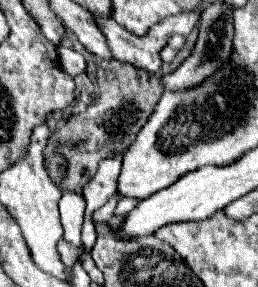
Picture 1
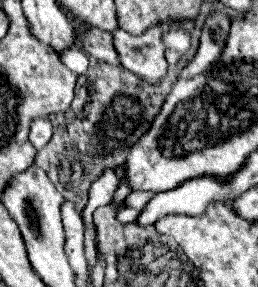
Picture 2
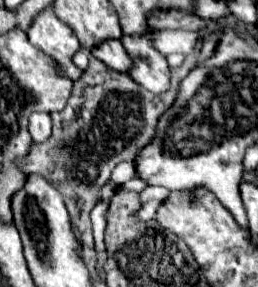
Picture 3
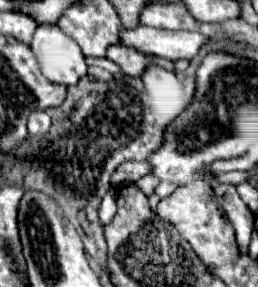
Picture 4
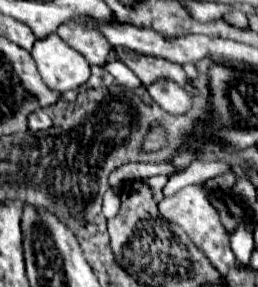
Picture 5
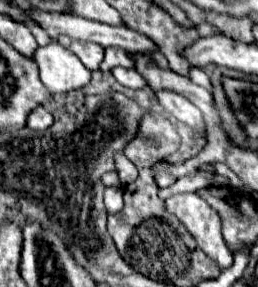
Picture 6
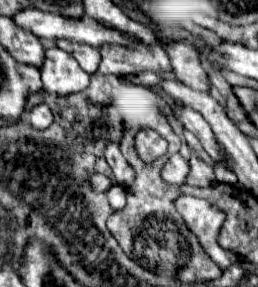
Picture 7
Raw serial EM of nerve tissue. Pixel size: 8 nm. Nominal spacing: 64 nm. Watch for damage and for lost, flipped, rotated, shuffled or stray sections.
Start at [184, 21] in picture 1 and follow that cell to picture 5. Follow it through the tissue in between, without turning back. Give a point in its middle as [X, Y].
[169, 95]

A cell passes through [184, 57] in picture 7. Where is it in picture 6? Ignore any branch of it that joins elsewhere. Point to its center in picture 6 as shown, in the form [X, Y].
[140, 13]

